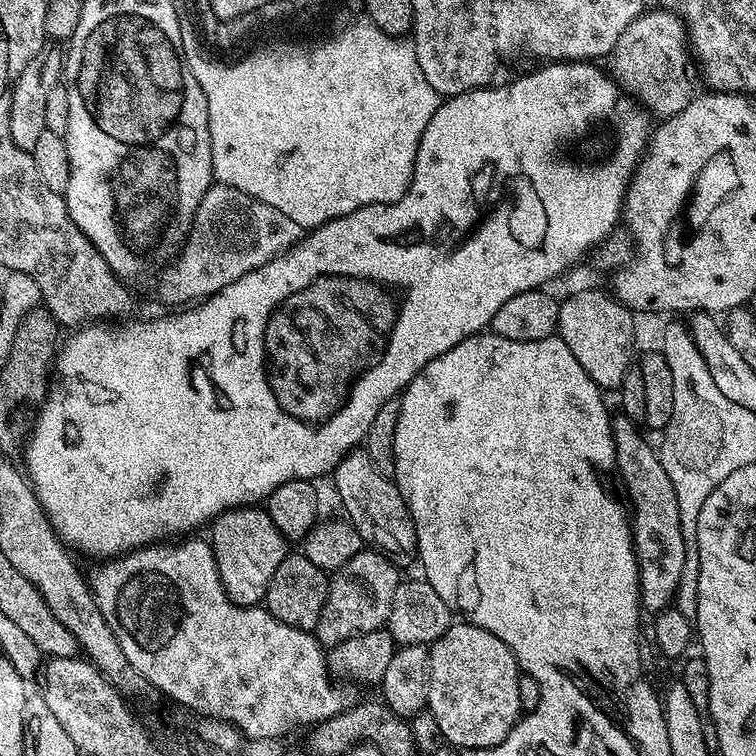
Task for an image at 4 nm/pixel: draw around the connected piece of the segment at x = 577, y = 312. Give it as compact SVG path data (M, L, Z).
M584 288L581 292L560 300L558 335L566 342L566 346L570 346L570 351L574 358L578 358L582 370L586 370L586 374L590 374L590 378L602 390L619 389L622 378L628 373L629 368L633 367L632 343L636 340L636 324L632 319L634 319L632 309L616 299L611 291L599 292L596 288Z

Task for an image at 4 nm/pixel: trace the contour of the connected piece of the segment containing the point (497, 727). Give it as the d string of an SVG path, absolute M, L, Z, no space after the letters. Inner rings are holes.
M453 622L428 648L428 707L445 741L456 748L501 744L522 715L518 682L522 673L514 654L494 634L467 622Z

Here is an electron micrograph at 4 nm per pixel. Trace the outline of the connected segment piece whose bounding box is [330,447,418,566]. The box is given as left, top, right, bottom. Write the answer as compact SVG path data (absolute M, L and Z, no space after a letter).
M359 447L347 452L335 472L331 473L330 480L336 483L336 496L340 499L341 506L344 507L343 515L356 528L365 545L371 546L398 566L405 566L404 564L410 563L411 560L413 563L417 559L416 527L412 521L410 510L406 506L402 494L396 489L395 479L387 480L379 473L374 462L371 461L368 451Z

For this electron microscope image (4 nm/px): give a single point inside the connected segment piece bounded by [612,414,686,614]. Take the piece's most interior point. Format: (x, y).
(656, 529)

